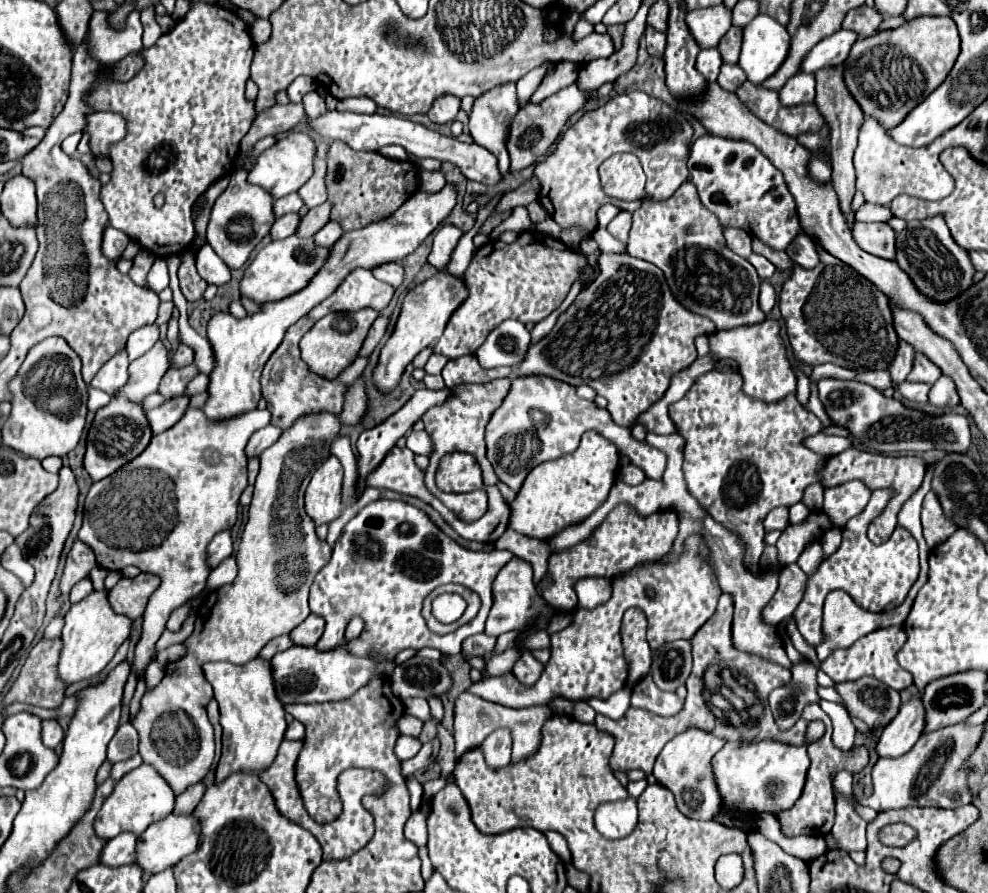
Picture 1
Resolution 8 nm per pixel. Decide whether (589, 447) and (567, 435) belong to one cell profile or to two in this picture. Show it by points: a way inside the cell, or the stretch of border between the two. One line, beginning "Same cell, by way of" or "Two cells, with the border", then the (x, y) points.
Two cells, with the border (554, 460), (574, 452), (579, 446), (582, 434), (593, 429), (602, 434), (604, 438), (610, 440), (610, 442), (613, 442), (617, 448)

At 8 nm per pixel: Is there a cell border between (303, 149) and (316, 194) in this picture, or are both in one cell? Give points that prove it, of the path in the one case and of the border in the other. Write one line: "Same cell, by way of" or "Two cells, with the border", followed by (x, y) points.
Two cells, with the border (298, 193), (298, 190), (314, 175), (316, 156)

